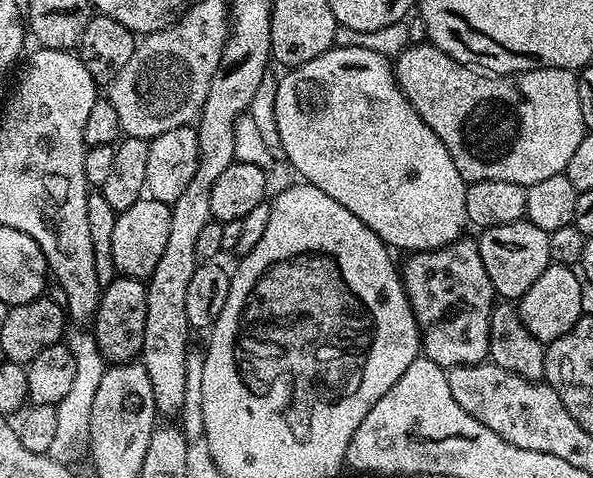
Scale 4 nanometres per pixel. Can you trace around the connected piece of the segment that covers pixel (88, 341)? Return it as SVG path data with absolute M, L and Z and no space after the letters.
M73 326L66 331L65 345L74 357L75 373L71 380L71 387L66 396L56 405L56 415L58 423L55 424L54 442L51 443L49 455L54 459L63 462L69 462L73 456L82 454L86 451L89 443L89 416L93 405L94 397L98 385L107 369L107 363L102 355L101 349L98 348L97 338L92 331L85 330L82 327Z

